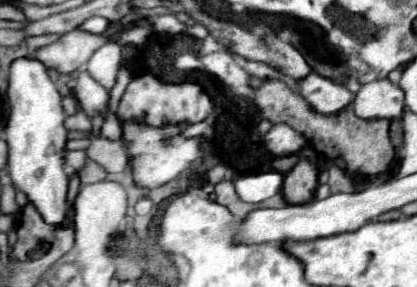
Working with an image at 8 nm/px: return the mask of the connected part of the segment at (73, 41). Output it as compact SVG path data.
M112 23L112 27L104 35L92 35L74 29L70 33L64 33L56 43L34 51L30 59L44 63L46 69L56 69L58 73L74 73L80 67L84 67L86 61L92 57L92 53L118 31L120 27L116 23Z

